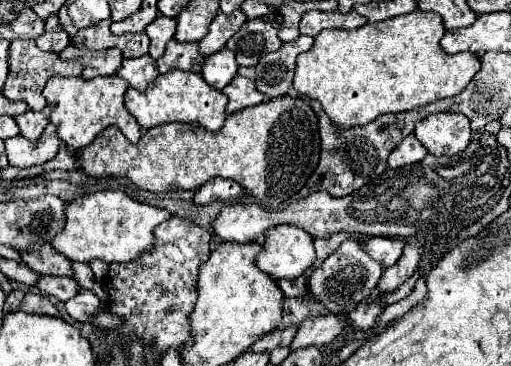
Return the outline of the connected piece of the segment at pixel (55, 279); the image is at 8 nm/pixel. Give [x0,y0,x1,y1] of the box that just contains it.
[37,276,81,302]

